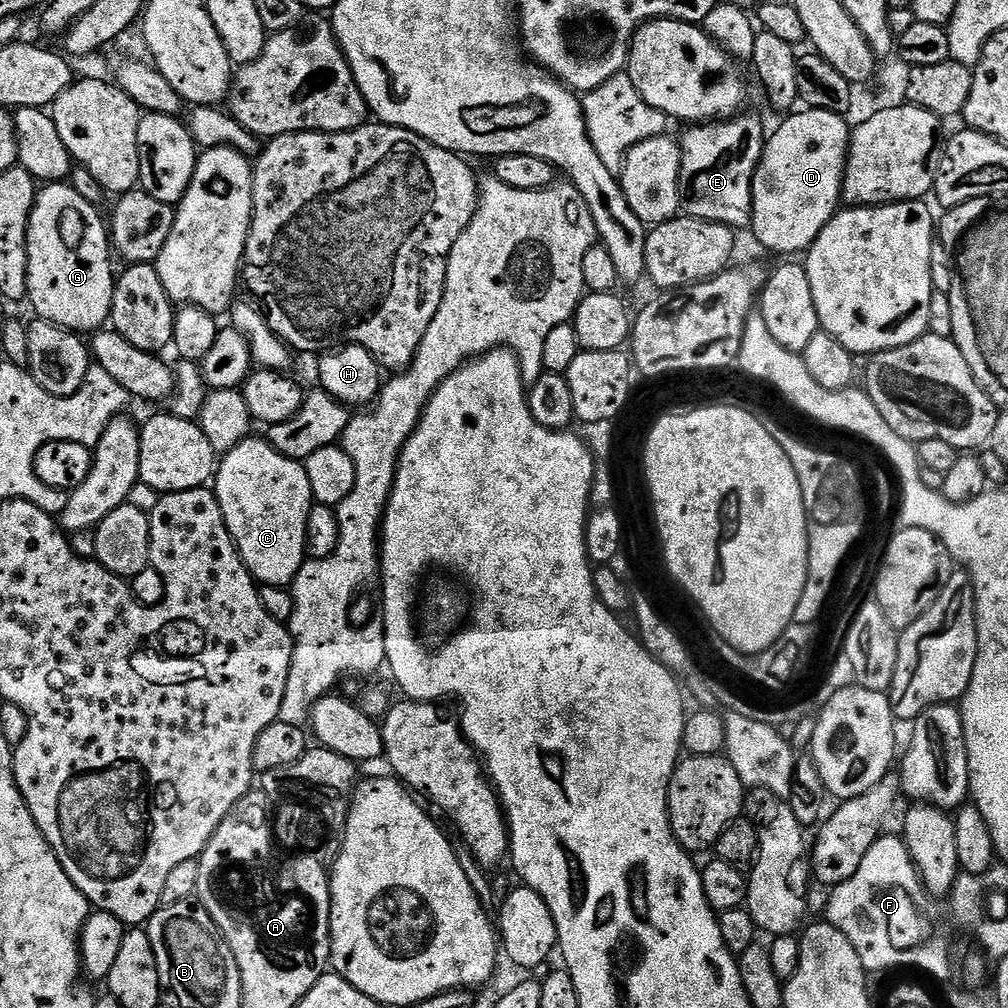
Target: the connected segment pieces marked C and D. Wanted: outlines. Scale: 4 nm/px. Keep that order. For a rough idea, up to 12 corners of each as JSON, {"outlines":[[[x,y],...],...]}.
{"outlines":[[[263,438],[223,453],[214,491],[248,571],[291,585],[314,503]],[[791,113],[764,141],[750,232],[811,248],[842,204],[850,124]]]}

